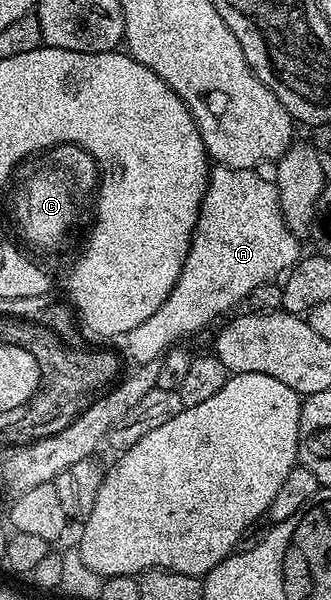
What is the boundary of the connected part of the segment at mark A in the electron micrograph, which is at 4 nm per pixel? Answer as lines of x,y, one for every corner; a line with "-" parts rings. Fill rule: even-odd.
223,164
211,167
206,193
198,211
198,221
194,227
194,237
188,250
188,258
180,270
180,278
176,278
176,286
160,302
160,310
144,318
140,326
132,326
124,335
117,337
117,351
131,360
131,365
147,364
153,360
161,360
166,351
175,347
185,336
206,328
213,322
210,312
226,312
229,308
241,305
252,290
261,284
277,281
279,277
290,271
303,255
299,237
284,222
284,214
280,210
278,188
272,182
264,182
249,168
229,168

